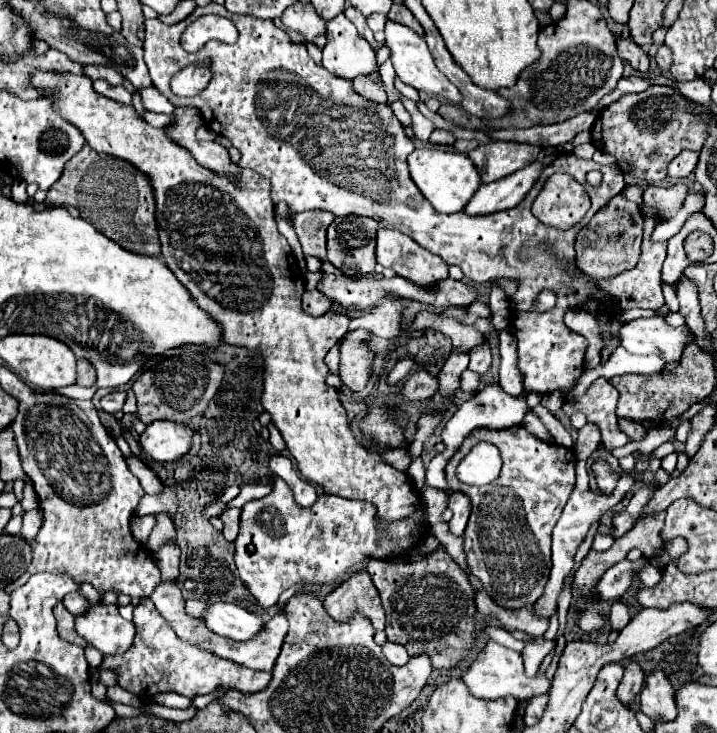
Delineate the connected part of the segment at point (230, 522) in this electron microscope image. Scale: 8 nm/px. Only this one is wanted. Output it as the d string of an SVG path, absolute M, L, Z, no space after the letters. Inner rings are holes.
M228 509L228 511L224 511L222 515L220 515L220 519L222 519L222 523L224 523L224 529L222 529L222 533L224 533L224 537L226 537L226 541L234 541L236 539L236 535L238 535L238 529L240 529L240 513L242 513L242 509Z

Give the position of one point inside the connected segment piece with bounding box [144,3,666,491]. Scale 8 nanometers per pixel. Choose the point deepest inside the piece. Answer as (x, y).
(322, 146)

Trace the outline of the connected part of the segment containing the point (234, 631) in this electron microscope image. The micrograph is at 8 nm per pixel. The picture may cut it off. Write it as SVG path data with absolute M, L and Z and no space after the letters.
M222 601L208 603L204 609L204 615L202 615L202 621L216 635L222 635L222 637L228 637L234 641L246 641L264 627L262 619L248 613L240 605L222 603Z

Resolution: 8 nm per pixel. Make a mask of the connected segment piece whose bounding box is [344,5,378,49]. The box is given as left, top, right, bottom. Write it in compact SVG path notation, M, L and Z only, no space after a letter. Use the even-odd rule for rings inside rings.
M346 5L346 9L344 9L344 15L356 25L356 29L358 29L358 33L362 33L362 37L376 49L378 47L378 43L376 43L376 39L374 38L374 33L370 31L370 27L366 25L366 17L358 11L358 9L354 9L352 5Z

